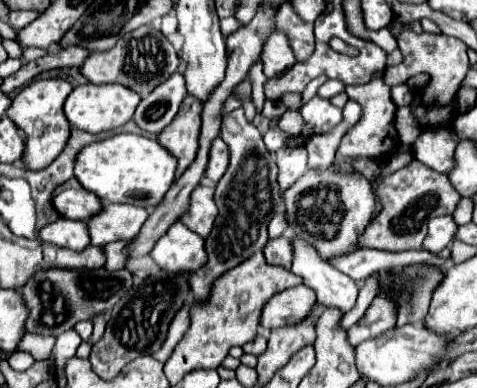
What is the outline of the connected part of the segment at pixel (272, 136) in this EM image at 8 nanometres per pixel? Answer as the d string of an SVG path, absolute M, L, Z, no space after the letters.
M280 128L268 130L268 132L264 134L264 144L268 146L268 150L270 150L272 154L276 154L276 150L280 150L280 148L284 146L284 138L286 138L286 136L288 136L288 134L282 132Z

